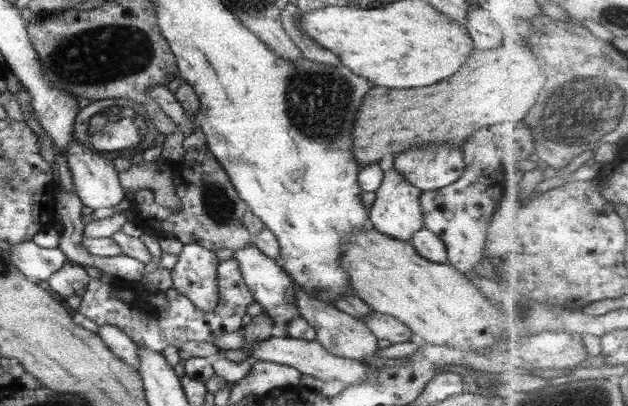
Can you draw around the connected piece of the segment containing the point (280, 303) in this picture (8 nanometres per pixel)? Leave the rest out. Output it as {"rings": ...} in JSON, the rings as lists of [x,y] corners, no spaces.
{"rings":[[[253,243],[234,250],[233,260],[239,263],[240,275],[246,287],[251,290],[253,300],[262,306],[269,318],[272,318],[274,326],[282,328],[285,336],[288,336],[288,321],[299,316],[298,308],[294,305],[293,294],[296,292],[296,286],[293,280],[281,268],[280,263],[266,256]]]}

